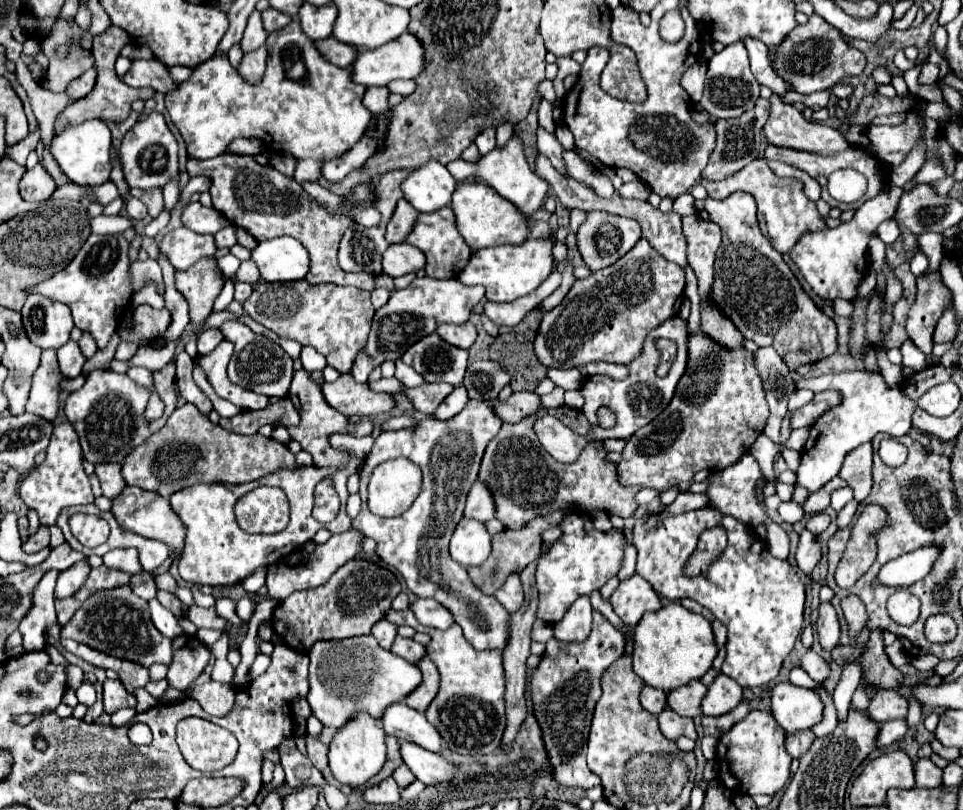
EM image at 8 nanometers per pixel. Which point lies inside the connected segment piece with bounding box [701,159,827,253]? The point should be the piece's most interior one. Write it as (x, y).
(784, 212)

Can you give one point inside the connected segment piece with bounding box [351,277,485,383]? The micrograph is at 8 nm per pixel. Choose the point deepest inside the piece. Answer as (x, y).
(412, 313)

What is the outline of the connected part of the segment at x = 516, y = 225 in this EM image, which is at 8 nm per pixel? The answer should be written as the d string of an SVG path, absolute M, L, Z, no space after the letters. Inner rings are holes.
M475 181L473 183L459 183L453 193L451 209L455 213L457 229L459 229L461 237L465 239L465 243L471 249L493 247L493 245L503 245L503 243L519 245L527 239L529 227L527 227L525 217L517 211L517 207L513 203L503 199L497 191L493 191L485 183L475 183Z

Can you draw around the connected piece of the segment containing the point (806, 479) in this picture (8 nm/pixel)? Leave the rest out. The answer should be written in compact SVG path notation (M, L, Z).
M845 371L837 375L821 375L821 377L799 381L797 389L803 389L803 387L815 393L825 391L825 389L837 389L843 395L843 403L837 409L817 419L805 443L801 465L797 469L797 483L803 485L809 493L817 491L829 479L833 479L841 471L841 465L847 453L859 447L861 443L871 441L877 433L887 433L891 437L903 437L911 429L911 415L917 405L903 395L901 387L887 387L879 373Z

